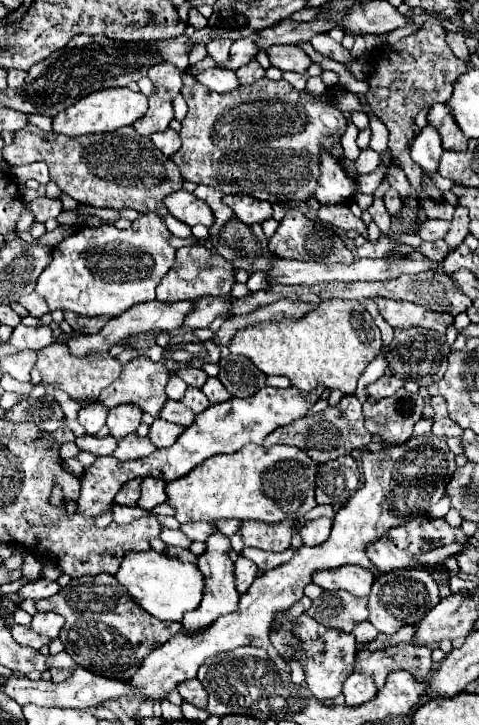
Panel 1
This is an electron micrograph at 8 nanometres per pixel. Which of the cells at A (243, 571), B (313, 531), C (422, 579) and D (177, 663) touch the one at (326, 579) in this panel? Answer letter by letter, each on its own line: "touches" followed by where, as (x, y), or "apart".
A: apart
B: apart
C: touches (371, 585)
D: touches (341, 567)

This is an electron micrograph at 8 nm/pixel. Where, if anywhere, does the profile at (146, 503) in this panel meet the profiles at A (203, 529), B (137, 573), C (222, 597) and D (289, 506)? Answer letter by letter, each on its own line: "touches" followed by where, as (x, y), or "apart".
A: apart
B: apart
C: apart
D: touches (165, 491)

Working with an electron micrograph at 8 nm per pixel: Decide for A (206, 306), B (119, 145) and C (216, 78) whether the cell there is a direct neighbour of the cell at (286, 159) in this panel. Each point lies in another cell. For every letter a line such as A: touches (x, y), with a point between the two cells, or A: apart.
A: apart
B: touches (177, 168)
C: touches (216, 90)

